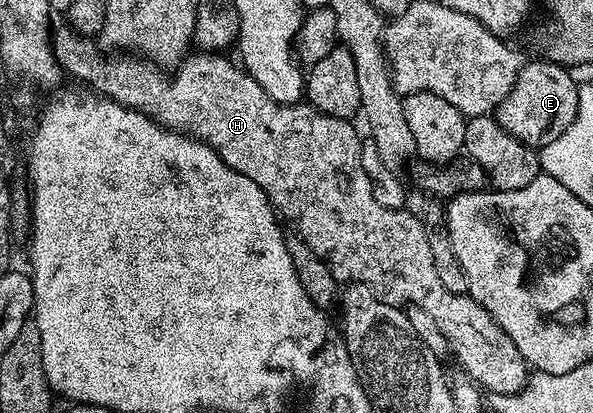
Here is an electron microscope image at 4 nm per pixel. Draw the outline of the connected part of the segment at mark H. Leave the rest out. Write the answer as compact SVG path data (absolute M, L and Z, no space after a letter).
M70 27L63 28L58 31L55 30L52 33L52 50L61 70L67 76L69 73L70 76L77 77L80 81L85 81L88 84L85 86L91 87L97 94L106 96L111 101L117 101L117 103L124 105L128 109L137 109L139 113L145 113L147 117L151 117L152 120L164 126L165 129L175 129L177 133L193 137L195 141L203 141L204 144L210 146L234 171L246 175L246 179L254 179L254 183L258 183L260 190L268 196L268 201L272 204L273 210L285 222L288 220L292 224L291 228L299 233L300 238L308 244L310 251L314 251L314 255L318 255L330 266L333 275L336 276L337 282L352 282L368 285L379 296L383 297L384 300L392 302L397 307L403 306L405 304L403 301L408 301L407 303L422 307L422 311L428 312L434 318L434 323L438 323L442 335L448 340L448 348L451 356L453 358L456 356L460 360L460 365L464 368L461 370L467 376L471 377L480 386L481 390L487 391L489 394L517 393L524 388L530 376L530 366L524 360L522 351L518 351L518 347L514 347L514 341L510 339L510 335L506 335L506 331L502 331L502 327L498 327L496 320L473 297L468 296L467 293L451 293L450 291L446 291L446 287L442 287L442 279L438 279L438 271L434 271L434 258L430 256L428 232L424 229L423 220L419 216L416 218L414 214L408 213L409 210L407 208L391 209L390 207L382 207L382 203L378 203L378 199L374 199L374 195L372 194L372 181L366 175L366 171L362 167L362 159L360 158L362 137L356 134L356 129L352 126L353 122L351 120L319 113L314 106L307 103L279 105L274 99L270 99L270 95L266 95L266 91L262 91L262 87L258 87L258 83L249 73L245 73L239 64L233 63L231 65L224 58L224 55L219 55L214 51L189 52L184 60L175 66L173 73L176 74L173 77L167 77L164 74L167 72L161 71L147 59L141 59L136 55L109 55L93 38L81 37L80 34L76 33Z

